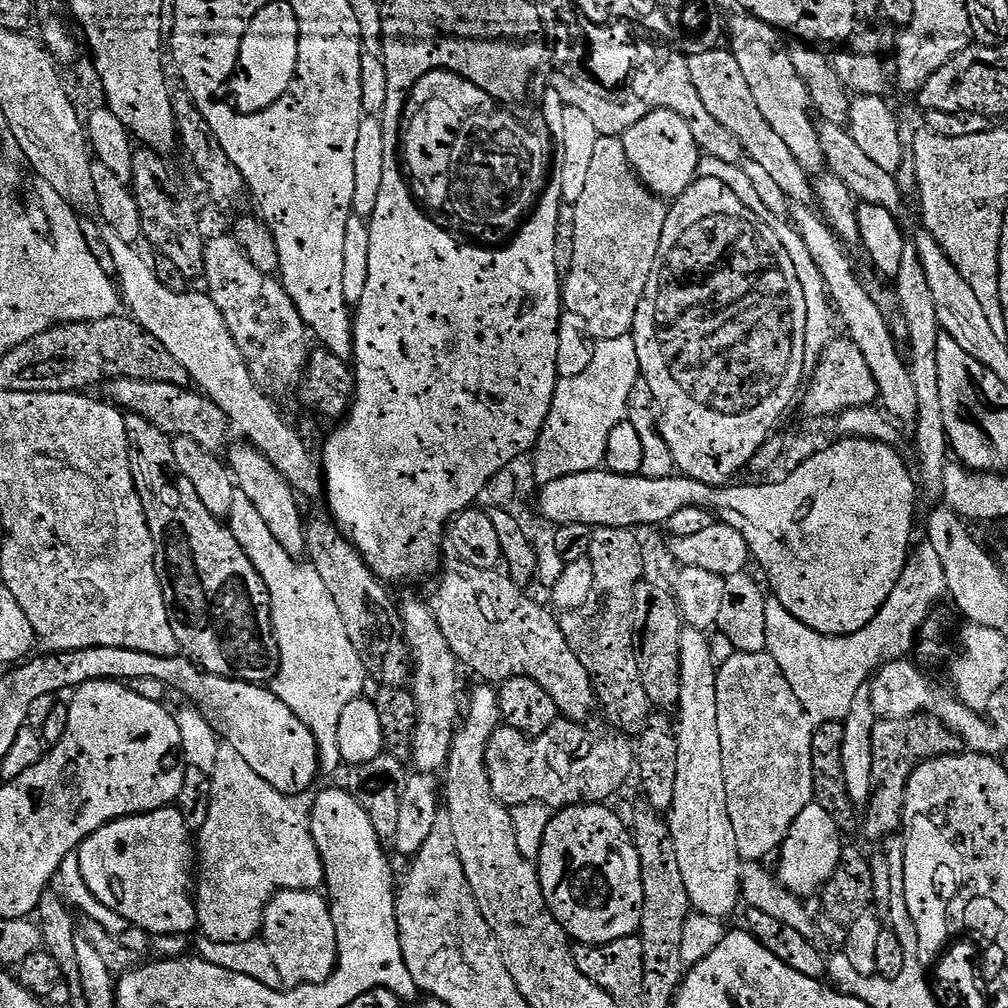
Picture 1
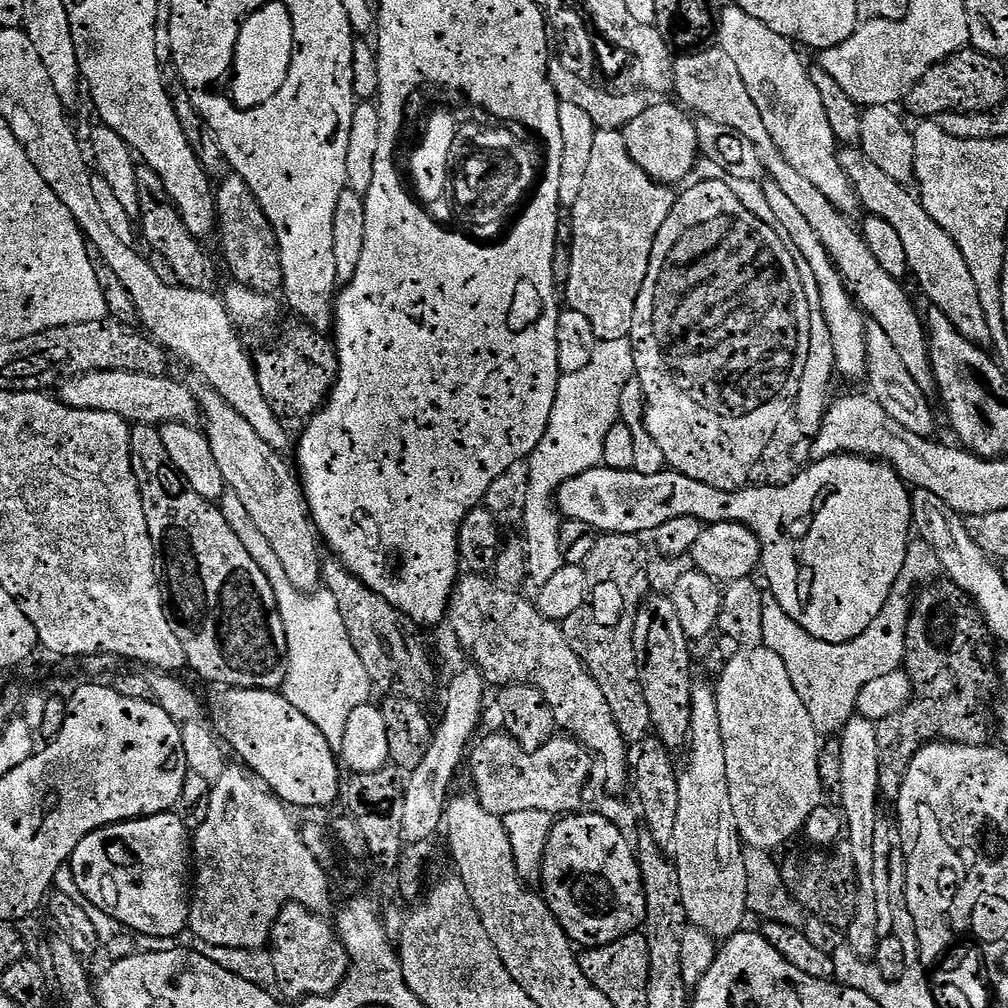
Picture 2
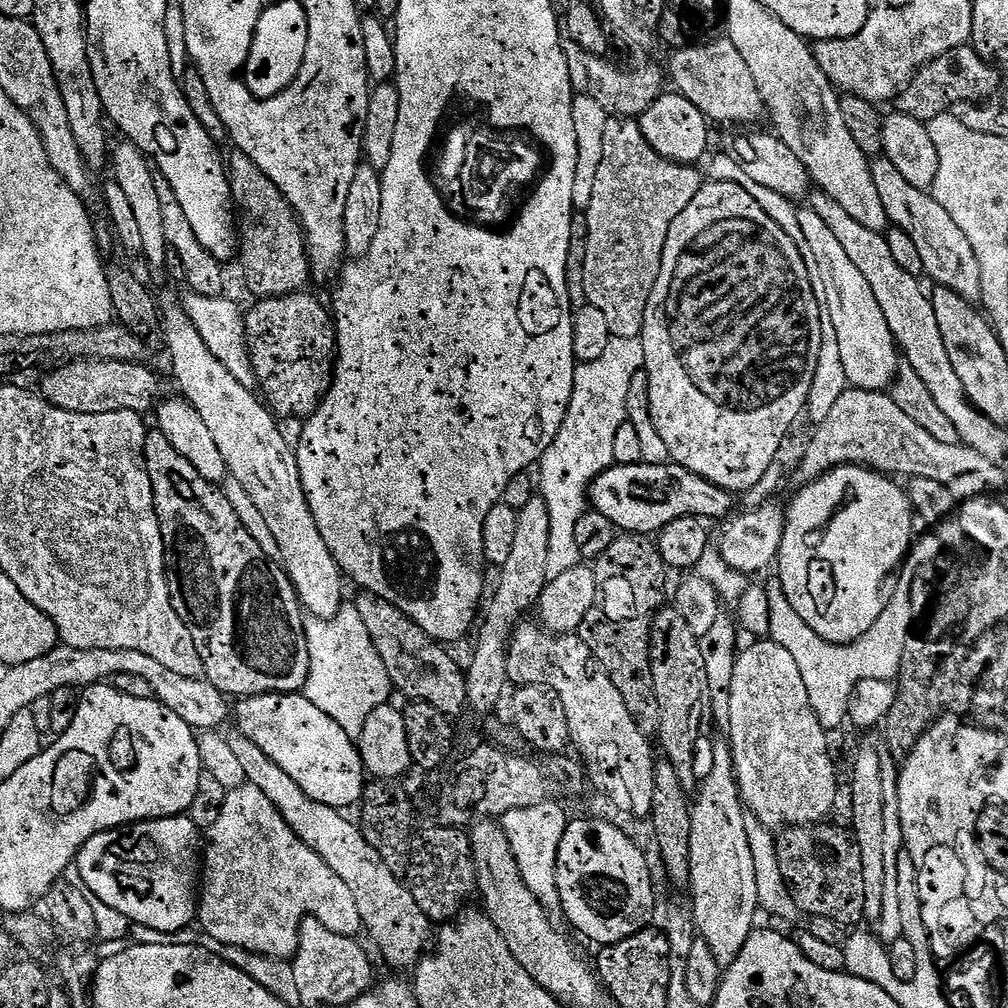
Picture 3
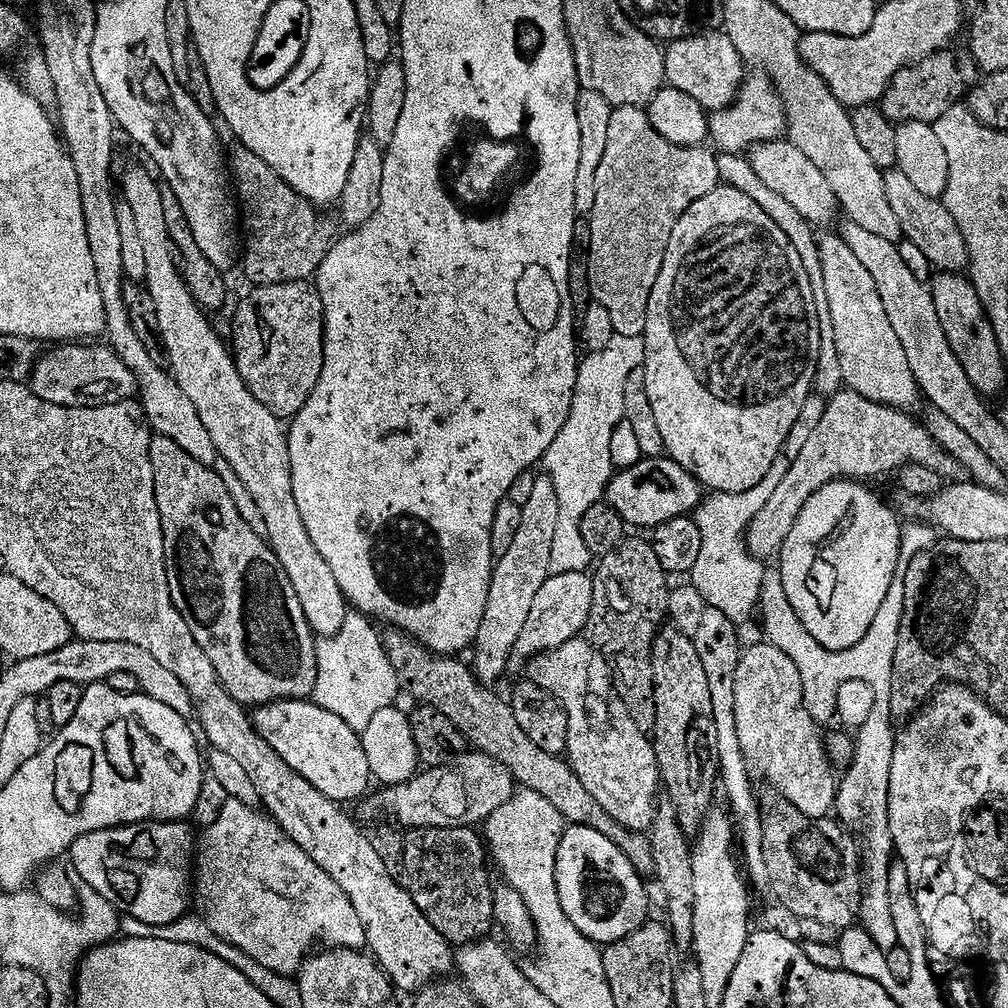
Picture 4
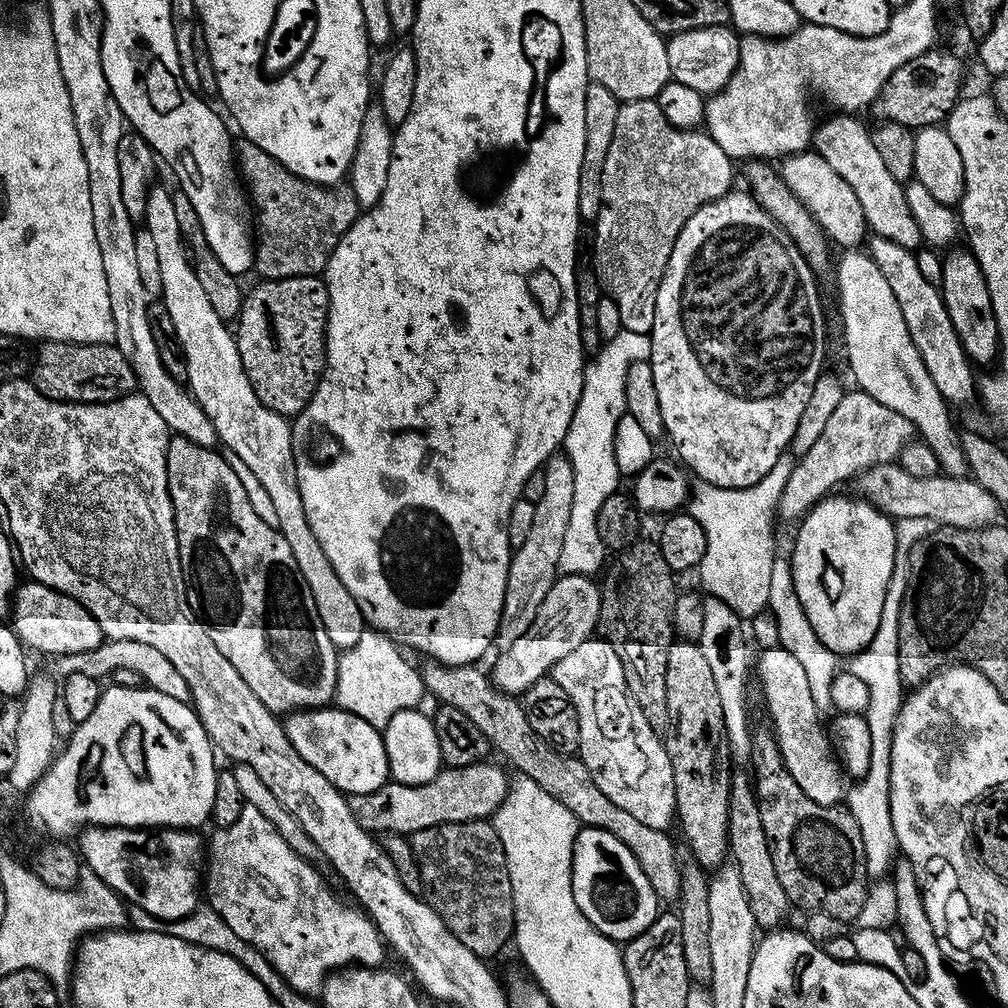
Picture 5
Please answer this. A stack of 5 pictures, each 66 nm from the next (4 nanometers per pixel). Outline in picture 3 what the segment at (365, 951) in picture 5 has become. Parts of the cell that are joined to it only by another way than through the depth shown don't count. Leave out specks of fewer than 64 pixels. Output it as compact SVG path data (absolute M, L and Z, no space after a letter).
M245 782L243 784L239 784L236 788L227 789L223 793L224 801L220 804L220 813L216 816L216 821L213 822L212 825L208 828L208 836L206 832L206 839L203 841L202 844L202 879L199 881L198 884L198 924L201 924L204 929L202 929L203 935L209 936L210 938L214 938L218 942L222 942L223 944L229 944L230 946L234 946L235 948L241 948L242 950L246 950L247 952L255 952L257 956L268 956L272 960L279 960L281 962L288 962L291 961L292 957L296 953L296 946L299 938L299 931L300 931L300 922L305 918L311 918L313 920L317 920L318 922L322 922L322 926L326 926L326 930L334 930L334 934L342 934L343 936L351 936L353 938L359 937L362 932L362 925L360 923L360 918L358 914L358 907L354 903L354 897L350 894L349 887L344 885L341 878L334 874L333 870L330 870L329 866L318 856L315 850L308 848L304 845L298 837L295 836L294 831L287 825L287 822L283 820L282 814L279 812L278 809L270 802L269 798L266 798L266 794L262 792L258 788L258 786L251 784L249 782Z

